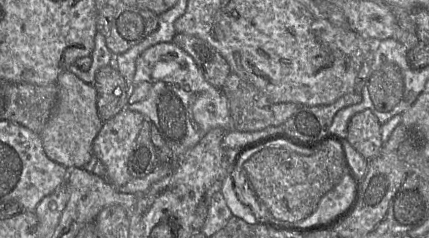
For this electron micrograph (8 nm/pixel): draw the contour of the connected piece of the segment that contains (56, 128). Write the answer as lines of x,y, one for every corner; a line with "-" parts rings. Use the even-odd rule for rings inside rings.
69,70
63,71
56,81
58,93
55,108
39,134
47,157
66,169
82,168
93,156
92,144
103,121
97,111
95,85
83,82

